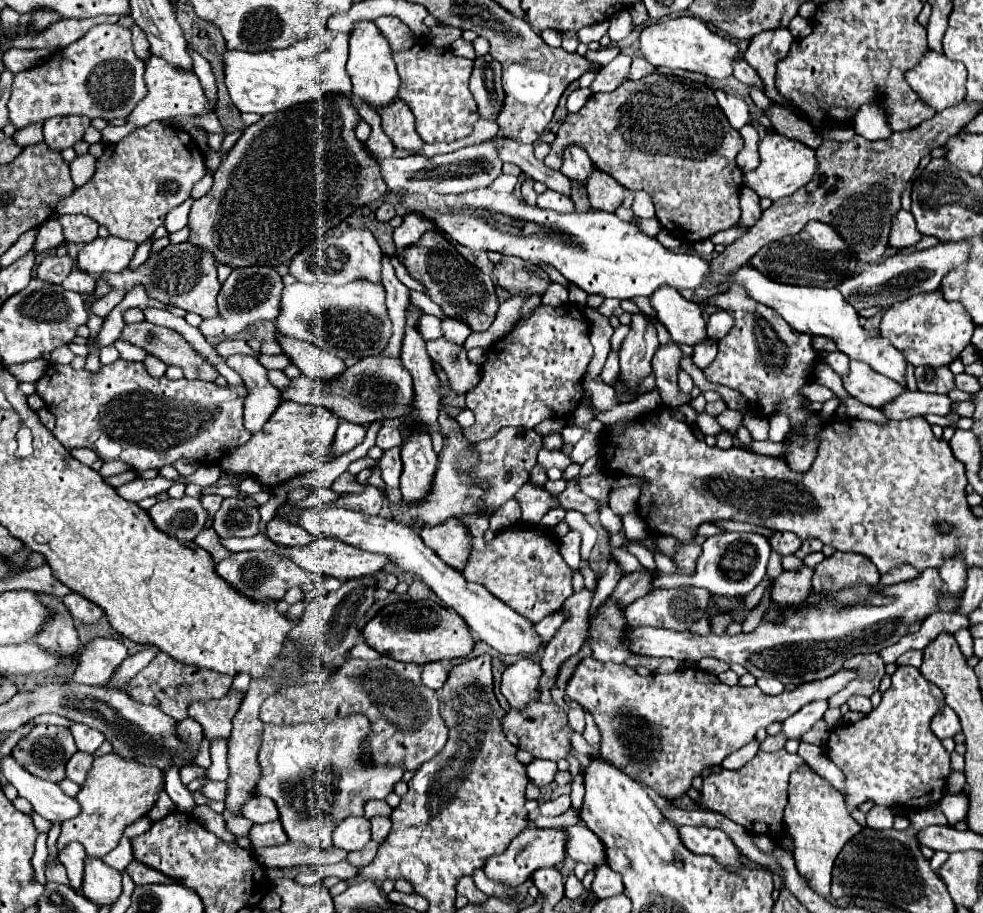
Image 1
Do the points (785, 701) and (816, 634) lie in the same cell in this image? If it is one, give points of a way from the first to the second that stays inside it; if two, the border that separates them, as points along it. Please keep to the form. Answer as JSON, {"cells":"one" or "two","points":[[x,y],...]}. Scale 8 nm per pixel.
{"cells":"two","points":[[797,687],[808,682],[815,682],[816,680],[826,679],[827,677],[833,676],[836,672],[839,672],[843,669]]}

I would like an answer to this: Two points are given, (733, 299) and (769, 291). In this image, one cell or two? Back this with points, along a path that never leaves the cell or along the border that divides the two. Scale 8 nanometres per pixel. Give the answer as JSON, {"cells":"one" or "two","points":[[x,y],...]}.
{"cells":"two","points":[[734,286],[744,287],[747,290],[747,295],[751,296],[751,299],[764,306],[773,308],[795,331],[813,337]]}

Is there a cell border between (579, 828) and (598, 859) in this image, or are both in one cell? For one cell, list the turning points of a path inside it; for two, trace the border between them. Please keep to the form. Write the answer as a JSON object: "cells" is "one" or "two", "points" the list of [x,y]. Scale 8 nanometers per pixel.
{"cells":"one","points":[[582,844]]}

